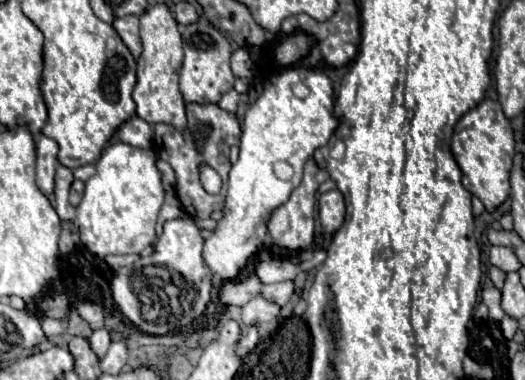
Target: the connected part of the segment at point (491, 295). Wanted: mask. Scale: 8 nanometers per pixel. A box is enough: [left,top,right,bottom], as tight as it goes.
[482,287,506,321]

